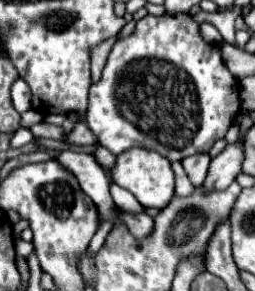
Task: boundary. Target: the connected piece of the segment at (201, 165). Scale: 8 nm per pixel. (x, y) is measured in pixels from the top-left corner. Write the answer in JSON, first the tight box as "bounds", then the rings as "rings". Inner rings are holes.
{"bounds":[182,153,210,185],"rings":[[[200,153],[200,155],[194,155],[194,157],[186,157],[182,161],[192,185],[202,185],[202,181],[206,179],[206,173],[208,173],[208,165],[210,165],[210,155],[208,153]]]}

